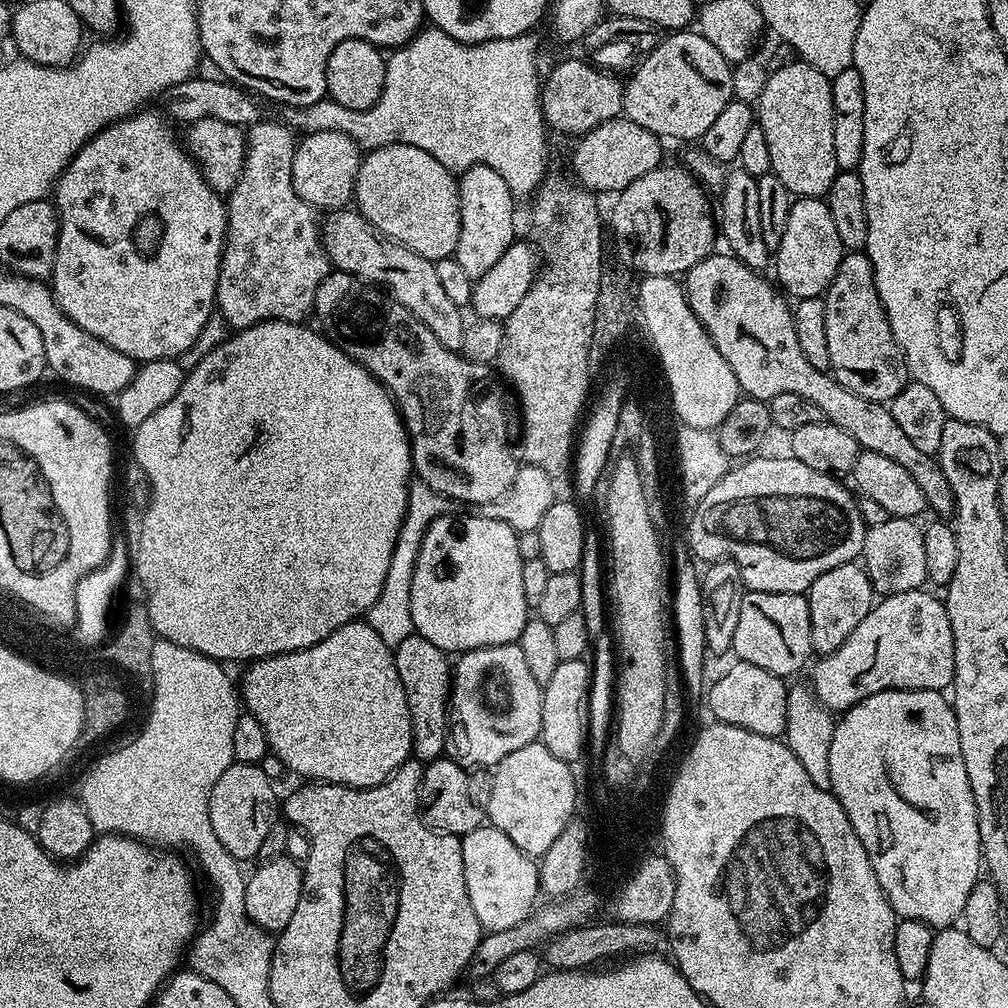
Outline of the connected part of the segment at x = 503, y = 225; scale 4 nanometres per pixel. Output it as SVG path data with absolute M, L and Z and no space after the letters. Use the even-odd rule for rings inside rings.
M475 164L465 172L459 173L460 186L460 229L455 260L473 282L486 275L490 266L506 254L506 250L517 239L516 204L510 186L506 186L502 174L490 166Z

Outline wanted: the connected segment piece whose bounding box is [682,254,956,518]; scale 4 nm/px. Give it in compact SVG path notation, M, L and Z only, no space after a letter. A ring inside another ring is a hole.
M713 254L698 262L686 273L682 283L684 293L688 295L688 305L702 322L714 346L718 346L718 354L722 354L722 358L726 358L726 362L730 365L730 370L734 370L734 378L738 378L741 393L745 397L765 402L778 398L778 394L798 394L800 398L806 398L806 402L814 402L814 406L822 410L824 419L846 430L846 434L850 434L850 438L854 438L854 442L858 442L863 451L886 454L886 458L894 458L898 466L904 467L914 477L914 482L918 482L928 508L940 515L937 517L951 517L956 503L946 482L946 474L942 474L939 459L918 450L918 446L910 442L910 438L906 438L902 426L898 426L896 413L887 403L879 404L870 398L862 398L846 390L846 386L838 383L835 376L810 366L810 362L806 362L806 354L802 354L802 346L798 346L798 334L794 334L793 305L786 299L785 293L771 279L768 281L757 269L743 264L737 256L723 255Z

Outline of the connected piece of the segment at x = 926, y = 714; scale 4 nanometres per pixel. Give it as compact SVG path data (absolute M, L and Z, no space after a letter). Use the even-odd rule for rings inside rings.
M895 688L893 692L874 694L848 709L836 720L834 738L830 742L830 782L832 783L830 791L838 798L842 810L846 810L850 826L854 826L854 834L858 834L862 846L866 846L870 866L874 866L874 874L878 874L878 886L882 886L897 917L920 920L933 930L955 925L958 918L963 917L966 898L969 897L971 888L981 879L982 853L976 803L974 794L970 790L970 778L966 774L966 762L962 762L962 742L958 742L958 722L949 697L940 690Z

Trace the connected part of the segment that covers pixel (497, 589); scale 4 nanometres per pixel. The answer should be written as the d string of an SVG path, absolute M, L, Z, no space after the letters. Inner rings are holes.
M445 514L434 522L430 522L430 526L422 538L422 546L418 550L418 562L414 568L414 578L410 582L410 614L414 618L415 635L426 638L426 642L434 642L434 646L438 646L449 654L463 654L475 648L498 646L499 644L515 644L519 641L523 627L526 626L530 617L530 606L526 602L526 594L522 594L524 561L520 559L518 554L518 534L505 520L486 518L479 514L473 514L473 516L452 515Z

